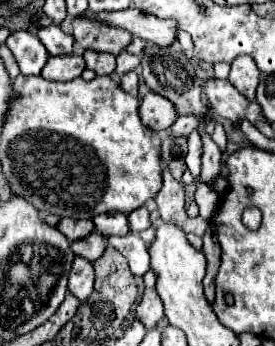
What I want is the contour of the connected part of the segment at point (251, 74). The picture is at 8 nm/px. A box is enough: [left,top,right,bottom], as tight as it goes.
[229,56,259,102]

